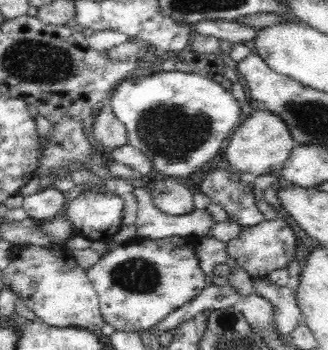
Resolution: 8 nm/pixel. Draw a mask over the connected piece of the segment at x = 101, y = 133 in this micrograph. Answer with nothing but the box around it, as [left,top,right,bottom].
[92,101,128,149]

